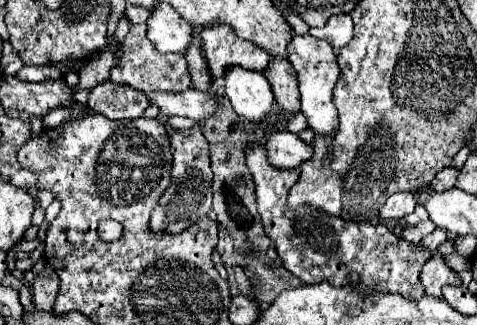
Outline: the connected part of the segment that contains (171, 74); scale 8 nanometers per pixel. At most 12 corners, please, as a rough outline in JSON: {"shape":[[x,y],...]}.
{"shape":[[132,25],[111,81],[137,91],[191,85],[183,55],[159,53]]}

